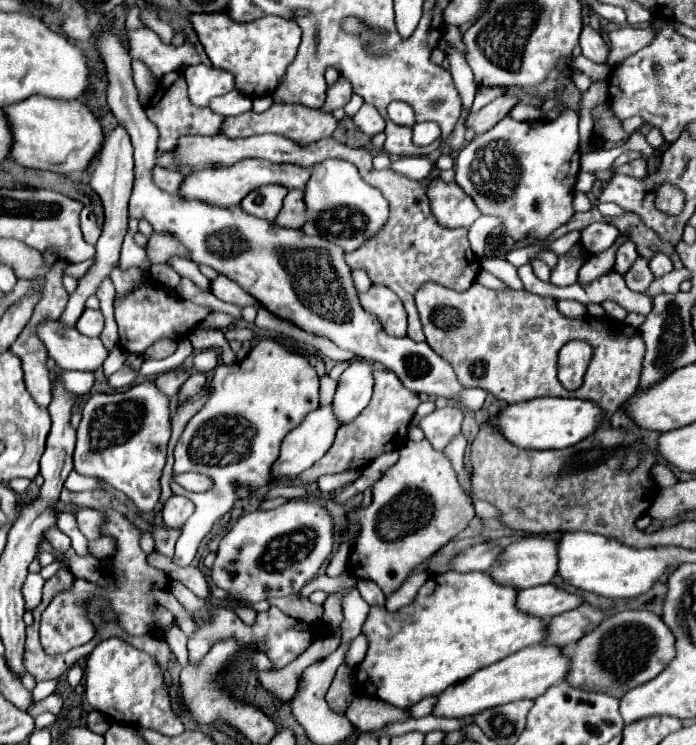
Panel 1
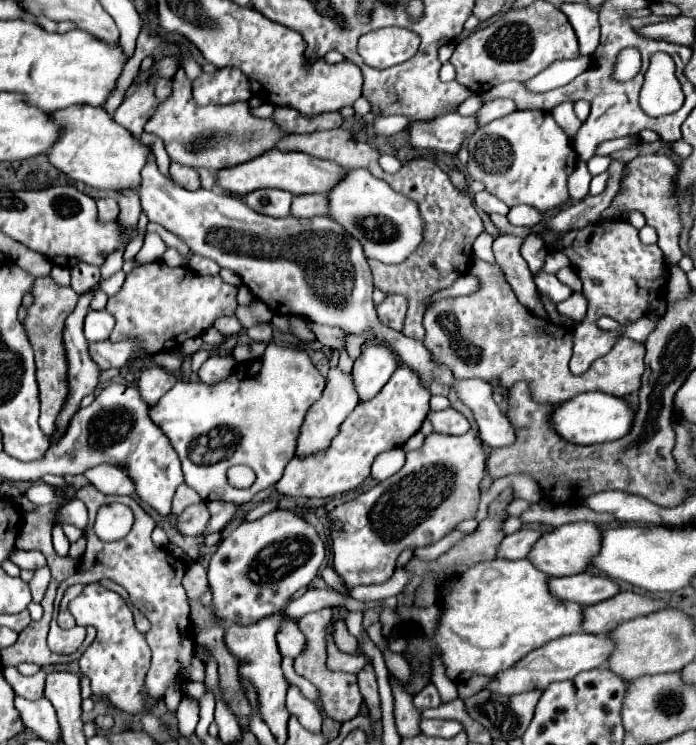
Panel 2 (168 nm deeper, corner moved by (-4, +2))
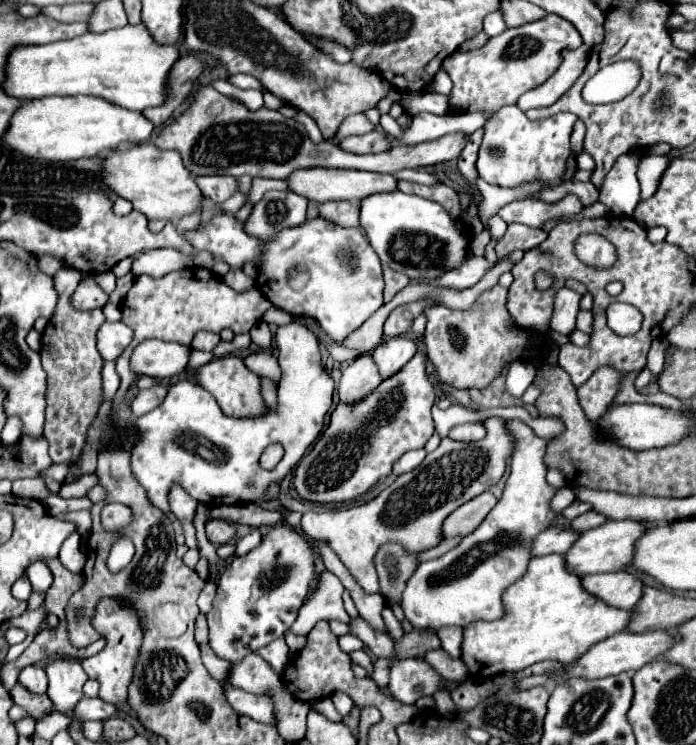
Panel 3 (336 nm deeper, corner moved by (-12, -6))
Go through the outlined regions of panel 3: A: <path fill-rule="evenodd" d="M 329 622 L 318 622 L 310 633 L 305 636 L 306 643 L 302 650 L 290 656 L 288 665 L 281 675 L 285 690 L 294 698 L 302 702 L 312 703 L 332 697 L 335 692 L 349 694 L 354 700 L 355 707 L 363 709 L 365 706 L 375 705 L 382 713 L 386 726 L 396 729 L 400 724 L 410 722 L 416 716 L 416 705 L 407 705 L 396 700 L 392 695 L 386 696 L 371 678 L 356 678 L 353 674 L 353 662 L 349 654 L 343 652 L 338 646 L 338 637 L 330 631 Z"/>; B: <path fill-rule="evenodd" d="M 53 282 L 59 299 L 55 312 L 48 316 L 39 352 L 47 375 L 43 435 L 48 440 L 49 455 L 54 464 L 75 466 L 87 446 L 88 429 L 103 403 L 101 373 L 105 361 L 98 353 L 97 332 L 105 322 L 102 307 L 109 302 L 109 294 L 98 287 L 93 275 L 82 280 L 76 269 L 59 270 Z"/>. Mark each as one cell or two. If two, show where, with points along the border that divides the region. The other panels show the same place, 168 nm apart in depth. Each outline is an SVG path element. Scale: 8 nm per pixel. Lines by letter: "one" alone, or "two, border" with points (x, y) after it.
A: one
B: two, border (81, 279), (71, 294), (70, 303), (78, 310), (88, 310), (94, 307), (101, 308)

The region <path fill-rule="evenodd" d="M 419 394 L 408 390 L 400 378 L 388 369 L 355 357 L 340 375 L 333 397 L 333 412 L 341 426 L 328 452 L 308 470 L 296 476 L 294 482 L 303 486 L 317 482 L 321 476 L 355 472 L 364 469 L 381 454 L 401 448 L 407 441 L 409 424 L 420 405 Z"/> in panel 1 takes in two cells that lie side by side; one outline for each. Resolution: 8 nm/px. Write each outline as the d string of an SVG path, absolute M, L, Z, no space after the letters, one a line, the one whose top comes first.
M355 357L349 361L348 369L340 375L338 389L333 397L333 412L339 424L357 419L369 405L375 386L373 373L376 364Z
M377 367L373 376L375 376L375 386L369 405L364 408L363 412L360 412L357 419L342 424L338 428L335 440L328 452L312 467L296 476L293 479L294 482L305 486L317 482L321 476L327 474L336 475L364 469L381 454L393 452L407 441L408 425L421 403L419 394L404 387L400 378L388 369Z

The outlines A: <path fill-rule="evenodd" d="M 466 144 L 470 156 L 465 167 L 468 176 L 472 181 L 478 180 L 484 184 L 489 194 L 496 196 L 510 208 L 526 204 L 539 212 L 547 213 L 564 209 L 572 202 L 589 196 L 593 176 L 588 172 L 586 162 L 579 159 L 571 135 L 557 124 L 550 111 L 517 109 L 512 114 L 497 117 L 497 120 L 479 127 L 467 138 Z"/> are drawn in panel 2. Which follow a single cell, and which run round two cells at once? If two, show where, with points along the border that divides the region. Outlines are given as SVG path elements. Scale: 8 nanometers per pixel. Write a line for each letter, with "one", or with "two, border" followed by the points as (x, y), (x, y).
A: two, border (579, 159), (568, 179), (568, 190), (572, 201)

